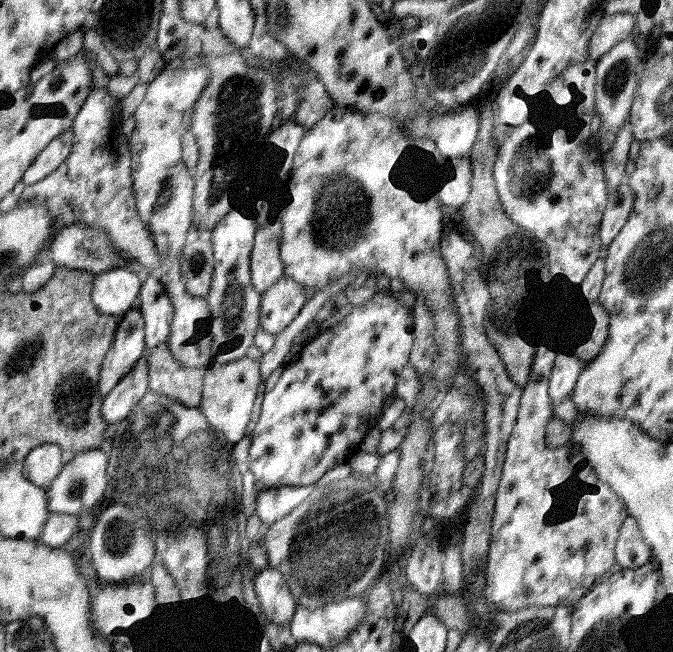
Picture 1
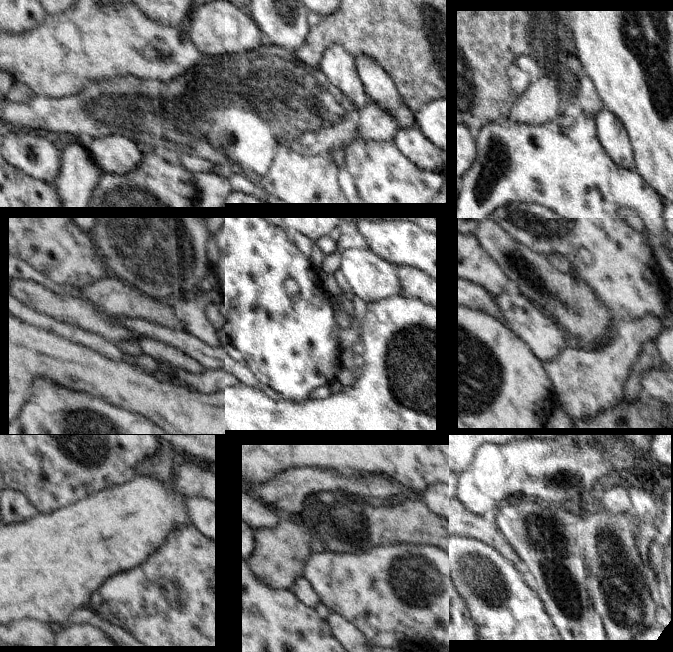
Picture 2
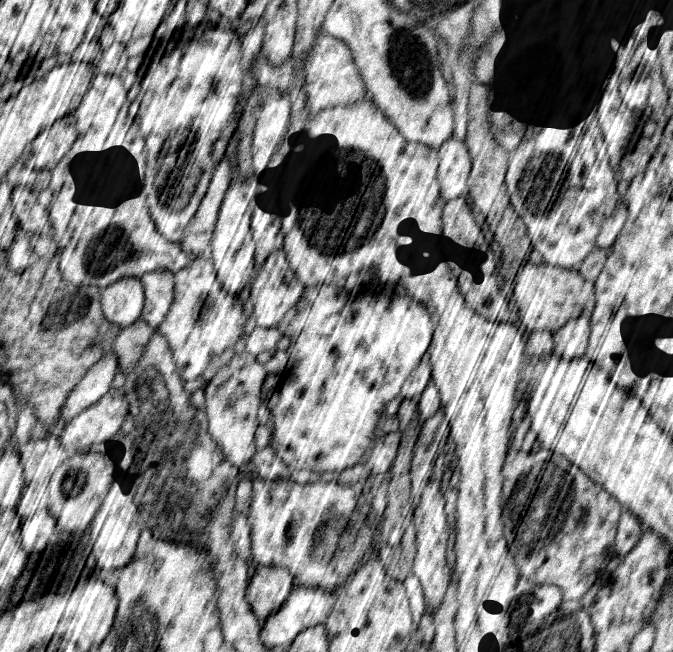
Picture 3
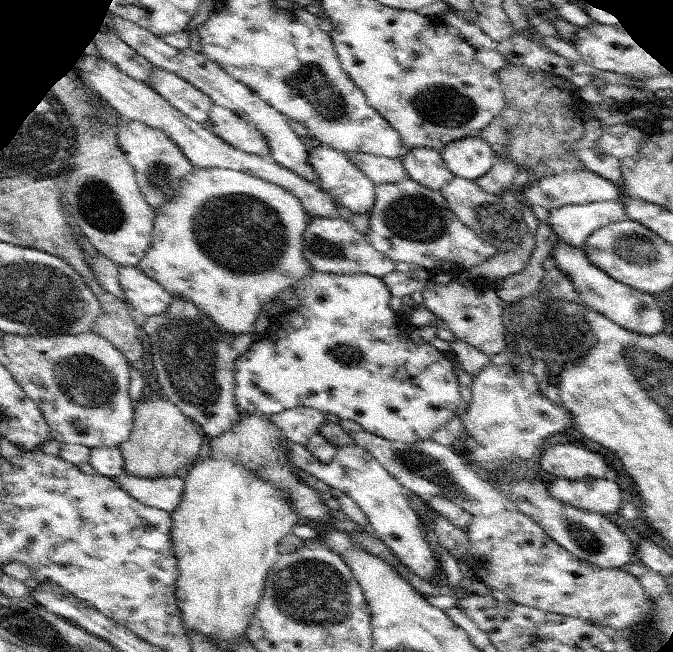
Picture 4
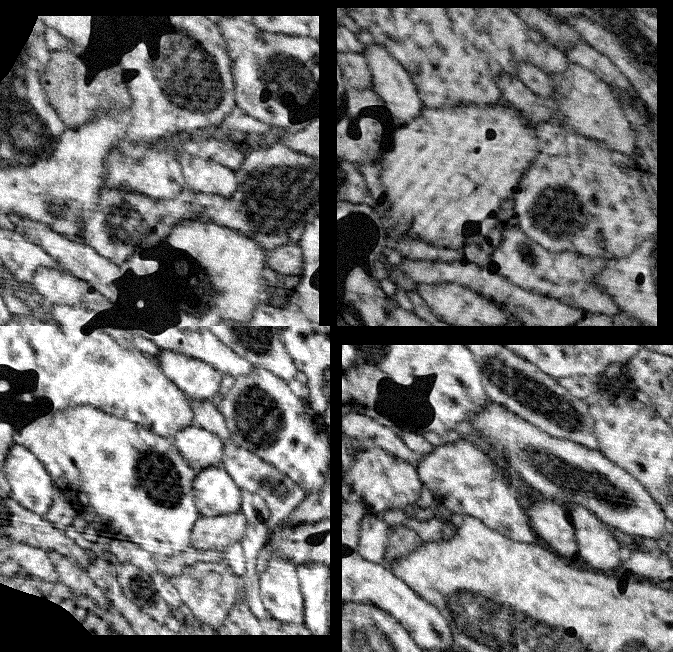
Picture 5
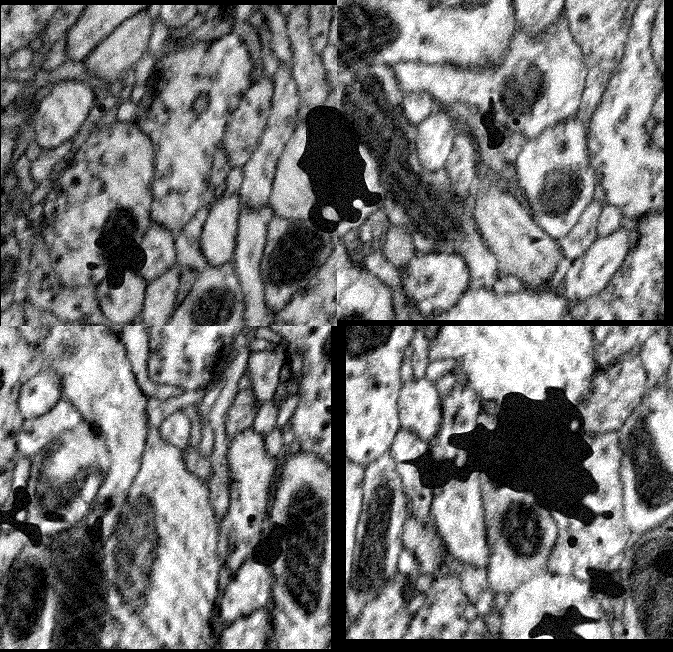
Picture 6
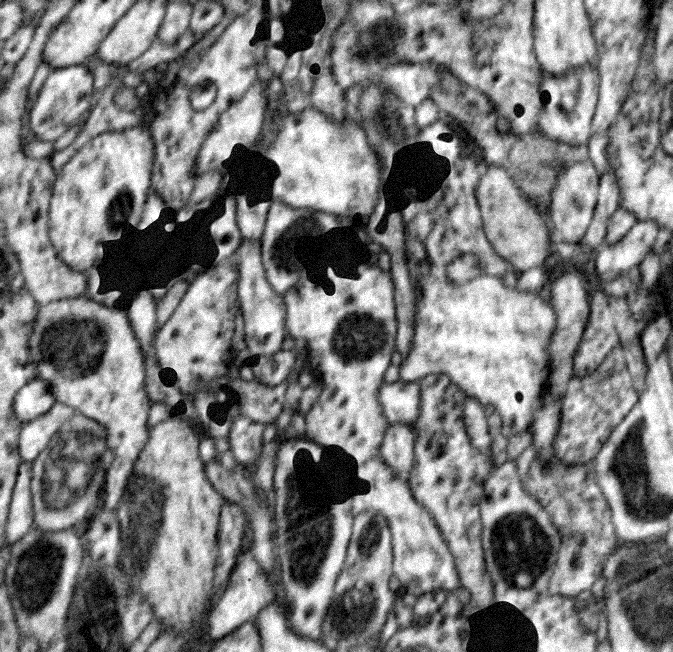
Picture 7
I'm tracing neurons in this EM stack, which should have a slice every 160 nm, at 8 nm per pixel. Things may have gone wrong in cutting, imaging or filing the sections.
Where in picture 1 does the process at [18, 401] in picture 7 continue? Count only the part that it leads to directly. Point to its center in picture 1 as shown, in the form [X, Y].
[129, 348]

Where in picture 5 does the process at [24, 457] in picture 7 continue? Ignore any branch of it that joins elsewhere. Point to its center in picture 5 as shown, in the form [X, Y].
[314, 578]

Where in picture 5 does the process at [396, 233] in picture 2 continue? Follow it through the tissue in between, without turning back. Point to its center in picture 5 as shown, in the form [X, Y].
[198, 379]

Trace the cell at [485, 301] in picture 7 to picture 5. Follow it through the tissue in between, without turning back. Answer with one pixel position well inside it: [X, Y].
[448, 173]

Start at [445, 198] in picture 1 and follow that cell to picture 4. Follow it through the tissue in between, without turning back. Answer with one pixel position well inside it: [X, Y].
[146, 298]

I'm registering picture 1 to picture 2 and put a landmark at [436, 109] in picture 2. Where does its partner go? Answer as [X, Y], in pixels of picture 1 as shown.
[110, 308]

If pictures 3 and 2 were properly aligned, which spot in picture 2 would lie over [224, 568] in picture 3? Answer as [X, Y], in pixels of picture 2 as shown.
[156, 119]

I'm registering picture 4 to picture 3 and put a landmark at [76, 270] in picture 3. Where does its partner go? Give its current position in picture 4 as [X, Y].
[480, 102]

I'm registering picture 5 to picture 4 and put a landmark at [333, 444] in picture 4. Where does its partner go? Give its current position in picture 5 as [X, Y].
[430, 289]

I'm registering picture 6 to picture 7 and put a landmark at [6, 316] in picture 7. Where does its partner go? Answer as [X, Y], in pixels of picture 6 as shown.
[7, 321]

